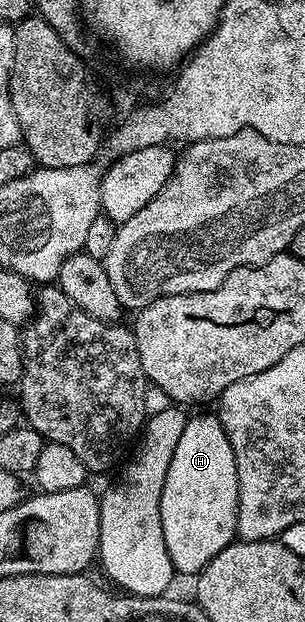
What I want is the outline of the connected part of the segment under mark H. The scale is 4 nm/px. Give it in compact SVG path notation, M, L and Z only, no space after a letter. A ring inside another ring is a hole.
M215 414L195 415L189 418L178 449L174 449L174 461L166 469L166 485L162 485L162 537L166 537L166 549L172 558L172 566L189 577L200 574L222 549L237 538L238 517L238 469L230 437Z

